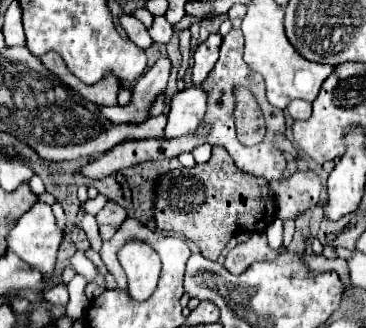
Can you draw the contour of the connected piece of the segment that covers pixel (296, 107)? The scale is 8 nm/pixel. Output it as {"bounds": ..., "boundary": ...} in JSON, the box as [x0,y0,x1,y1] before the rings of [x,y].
{"bounds":[286,99,312,119],"boundary":[[[294,99],[294,101],[286,107],[286,111],[290,113],[290,117],[292,117],[292,119],[308,119],[308,117],[310,117],[310,113],[312,113],[312,105],[310,105],[310,103],[306,103],[306,101]]]}

